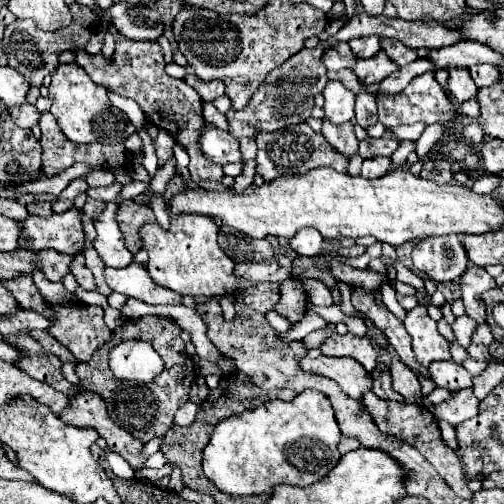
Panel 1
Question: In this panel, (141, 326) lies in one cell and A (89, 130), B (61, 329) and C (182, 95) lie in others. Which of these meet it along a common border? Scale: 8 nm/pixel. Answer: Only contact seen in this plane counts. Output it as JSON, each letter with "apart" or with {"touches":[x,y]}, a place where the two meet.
{"A":"apart","B":{"touches":[95,350]},"C":"apart"}

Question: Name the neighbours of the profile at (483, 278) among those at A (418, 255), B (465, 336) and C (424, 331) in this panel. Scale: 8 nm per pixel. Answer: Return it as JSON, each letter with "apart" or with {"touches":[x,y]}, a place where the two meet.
{"A":{"touches":[463,273]},"B":{"touches":[472,318]},"C":"apart"}

